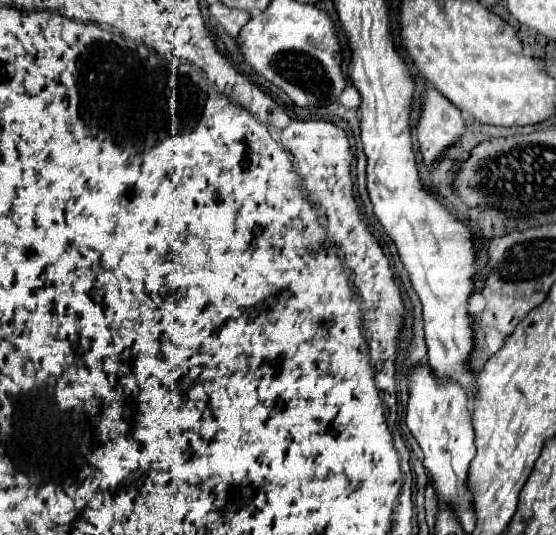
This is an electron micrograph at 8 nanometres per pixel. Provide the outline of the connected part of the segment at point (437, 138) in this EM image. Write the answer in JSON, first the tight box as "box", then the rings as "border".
{"box":[417,88,465,166],"border":[[[427,88],[417,140],[427,166],[433,166],[465,132],[461,112],[435,88]]]}

